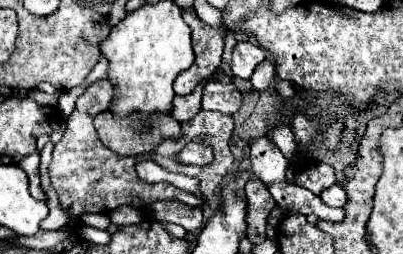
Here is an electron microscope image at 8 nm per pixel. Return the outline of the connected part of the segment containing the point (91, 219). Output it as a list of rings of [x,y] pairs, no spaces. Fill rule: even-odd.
[[[85,213],[85,215],[81,215],[81,221],[87,225],[93,225],[97,229],[107,229],[111,225],[111,219],[107,213]]]

